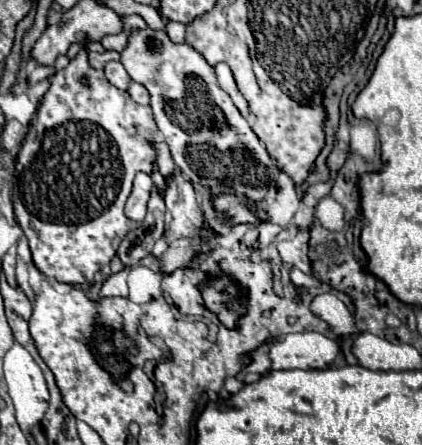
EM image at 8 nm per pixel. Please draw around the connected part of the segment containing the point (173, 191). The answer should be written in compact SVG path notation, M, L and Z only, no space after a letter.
M176 170L172 176L166 178L164 202L166 202L166 208L168 208L168 214L170 214L170 222L168 222L168 250L162 254L160 262L162 262L162 272L170 274L176 268L186 266L194 258L194 254L200 252L206 230L202 228L204 214L202 214L202 210L196 202L196 192L194 192L192 184L180 174L180 170Z

